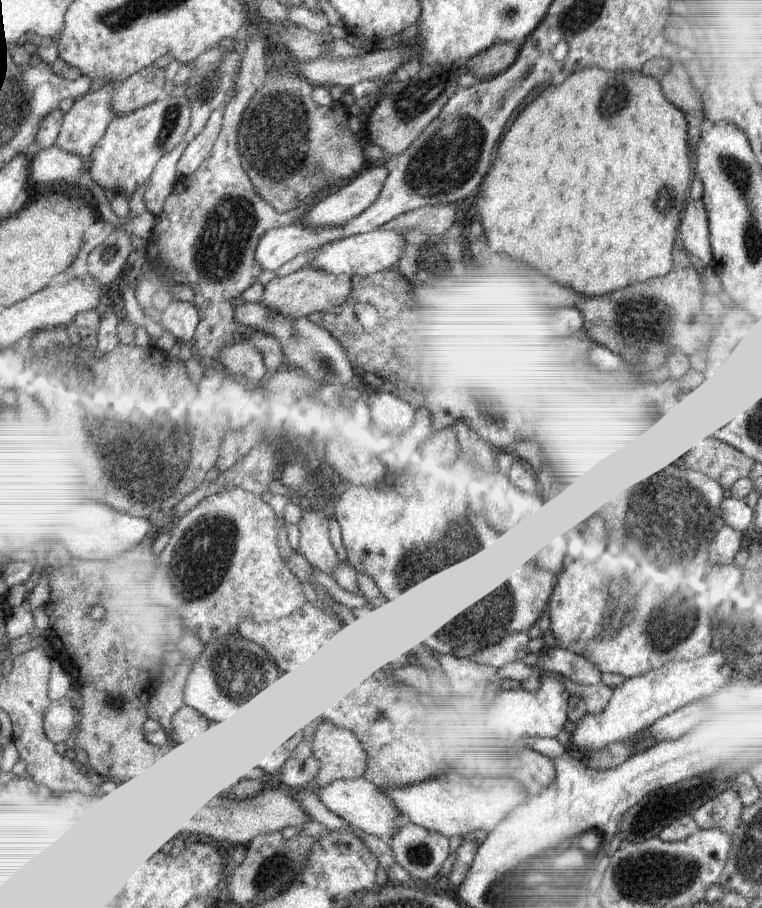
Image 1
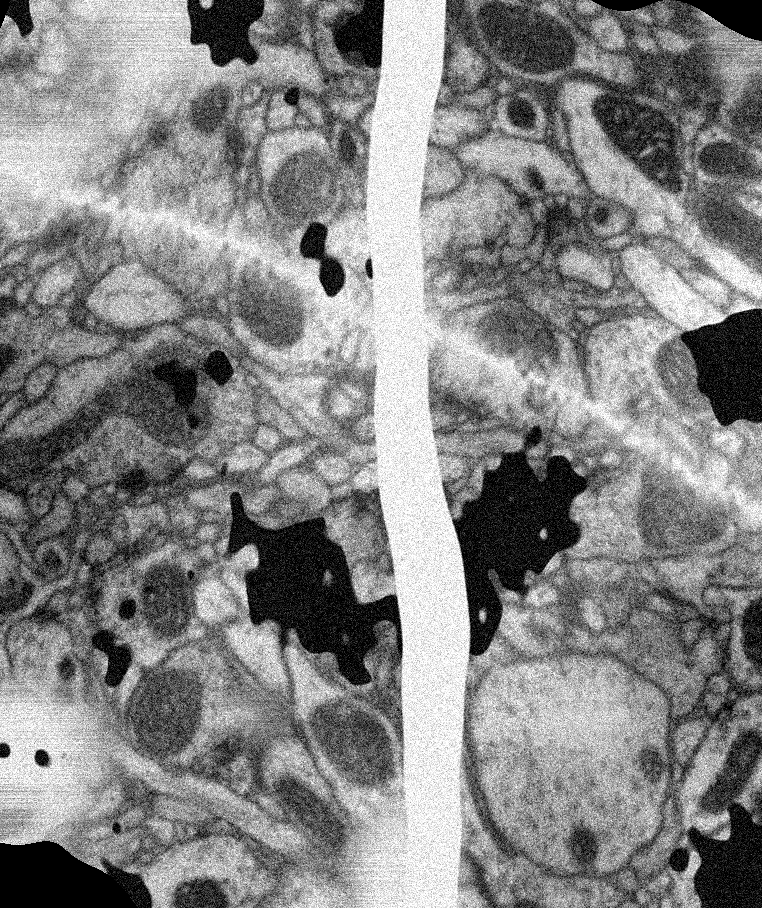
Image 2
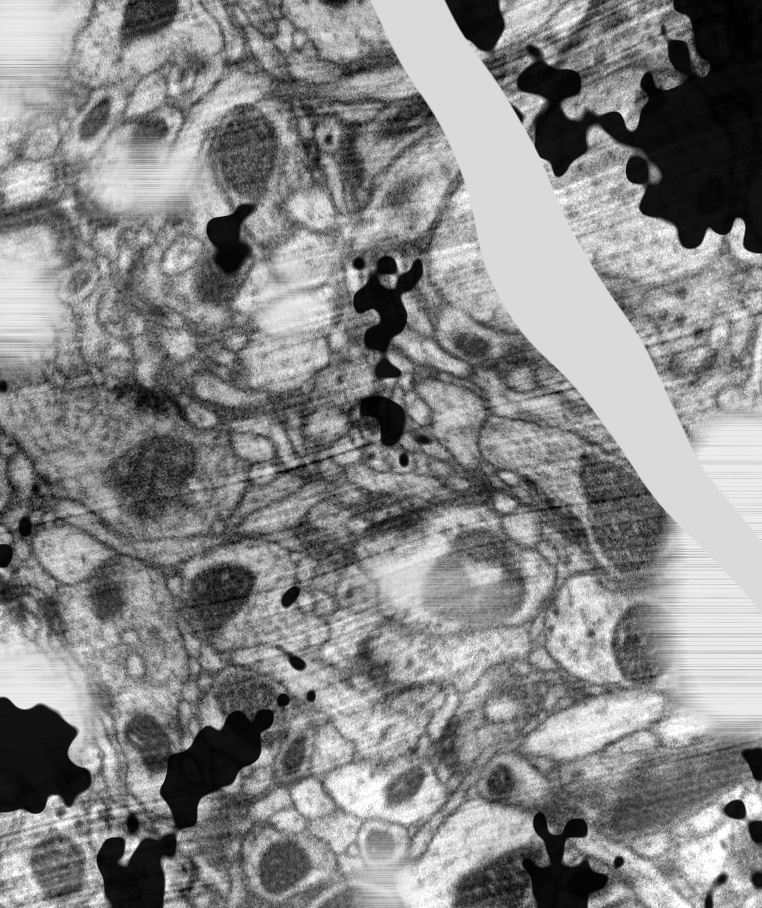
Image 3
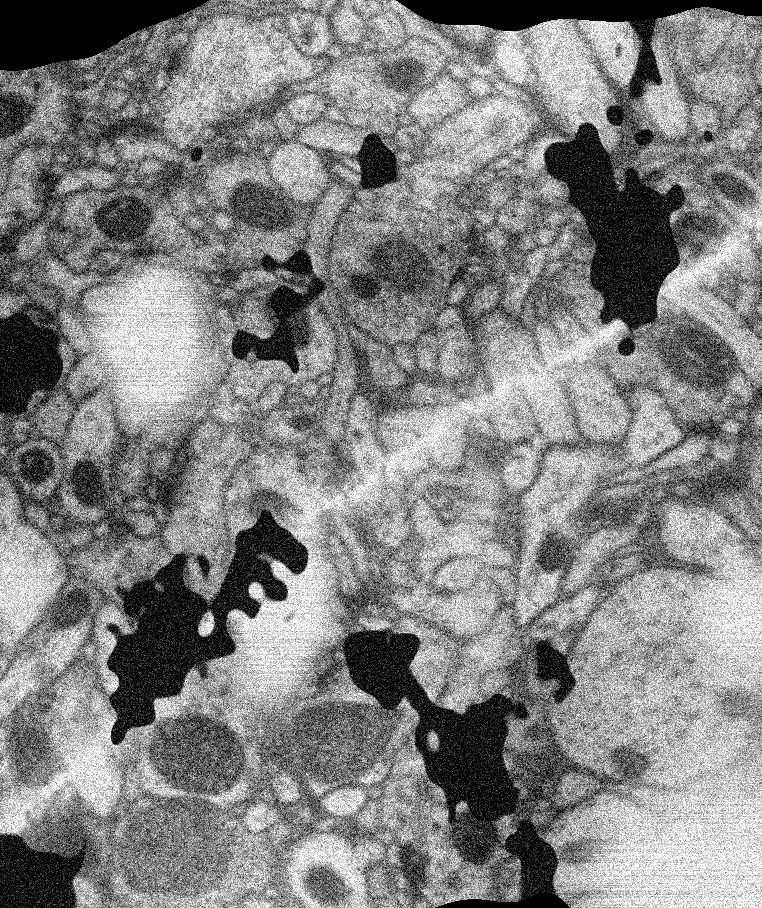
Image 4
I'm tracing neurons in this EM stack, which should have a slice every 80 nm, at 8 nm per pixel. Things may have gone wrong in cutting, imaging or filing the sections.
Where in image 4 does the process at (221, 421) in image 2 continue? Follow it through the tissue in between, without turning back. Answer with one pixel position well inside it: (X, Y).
(405, 238)

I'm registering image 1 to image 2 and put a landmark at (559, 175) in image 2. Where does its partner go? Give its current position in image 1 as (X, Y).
(478, 808)

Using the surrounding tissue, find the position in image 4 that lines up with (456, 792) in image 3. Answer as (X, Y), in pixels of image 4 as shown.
(78, 552)

